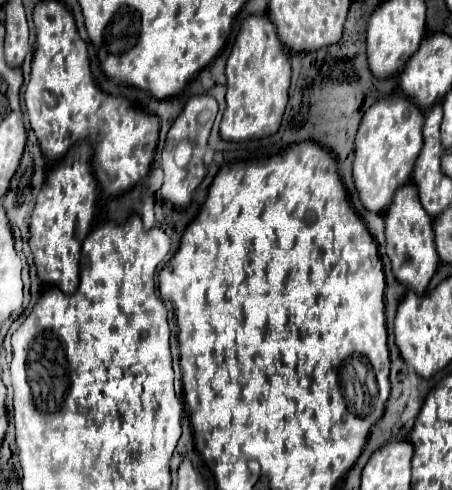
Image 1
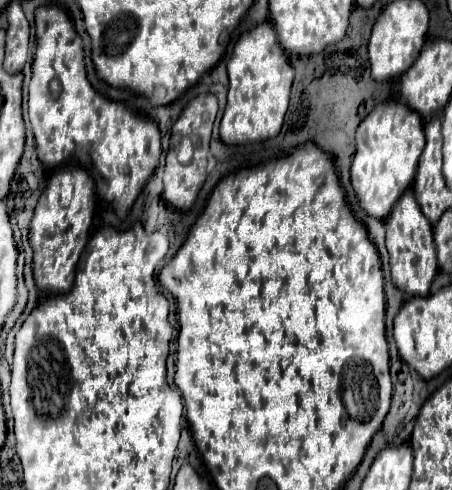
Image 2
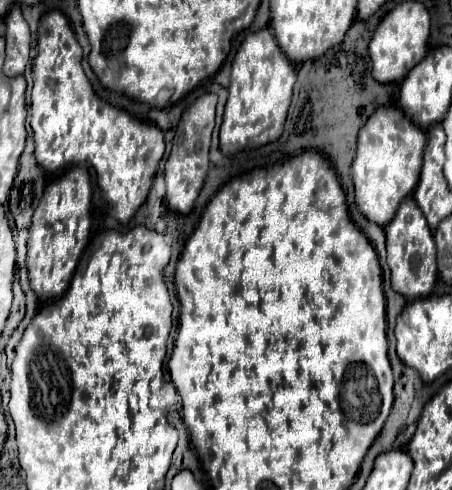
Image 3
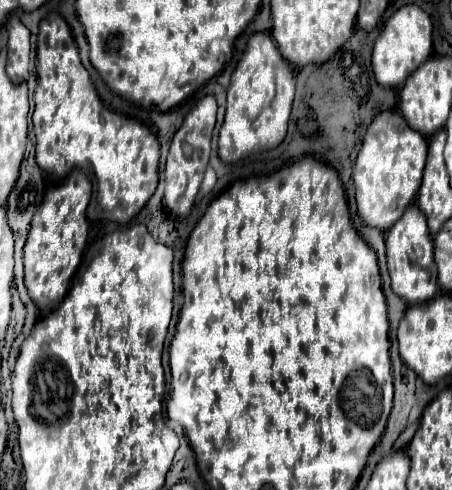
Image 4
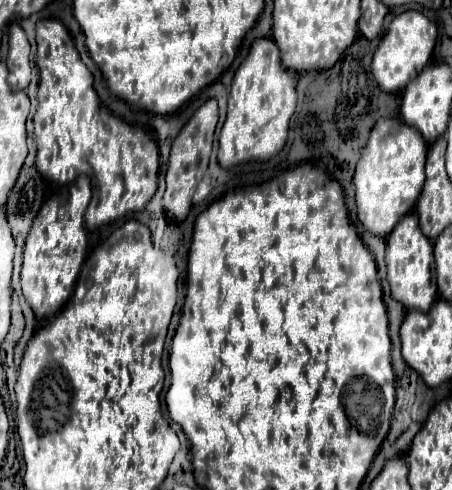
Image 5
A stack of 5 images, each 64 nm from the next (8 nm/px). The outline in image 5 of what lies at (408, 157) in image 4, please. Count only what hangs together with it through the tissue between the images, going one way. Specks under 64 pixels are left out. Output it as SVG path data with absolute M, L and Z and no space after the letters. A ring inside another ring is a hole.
M384 118L376 122L376 128L372 128L370 140L364 148L364 156L354 172L358 220L364 224L364 228L368 228L368 232L376 232L376 236L384 238L392 232L402 216L414 210L426 180L426 152L428 146L424 140L420 140L420 134L412 132L412 128L400 120Z

